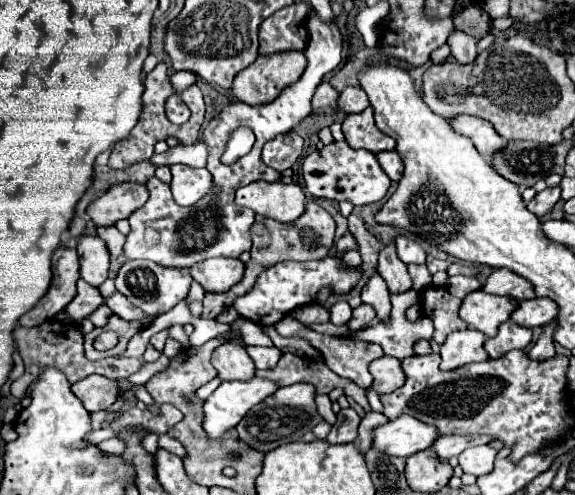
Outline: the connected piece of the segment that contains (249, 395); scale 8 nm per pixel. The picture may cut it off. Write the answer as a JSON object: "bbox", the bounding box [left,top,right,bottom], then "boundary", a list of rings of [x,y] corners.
{"bbox":[203,376,279,438],"boundary":[[[257,376],[245,382],[223,382],[205,402],[203,428],[209,438],[219,438],[225,430],[237,426],[255,404],[263,402],[269,394],[275,394],[277,388],[279,386],[269,378]]]}

